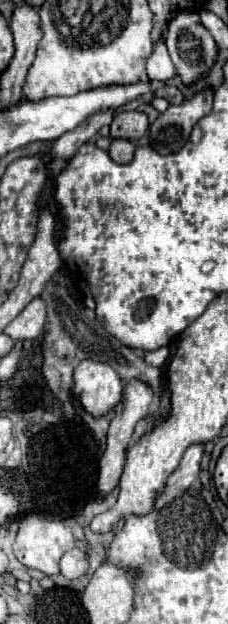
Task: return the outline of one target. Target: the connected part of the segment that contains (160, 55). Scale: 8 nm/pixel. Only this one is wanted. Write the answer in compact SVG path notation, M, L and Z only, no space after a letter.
M164 42L156 44L152 56L148 58L146 70L148 70L148 78L154 80L154 82L166 82L166 80L170 80L170 78L176 76L174 64L170 60L170 54L168 54Z

